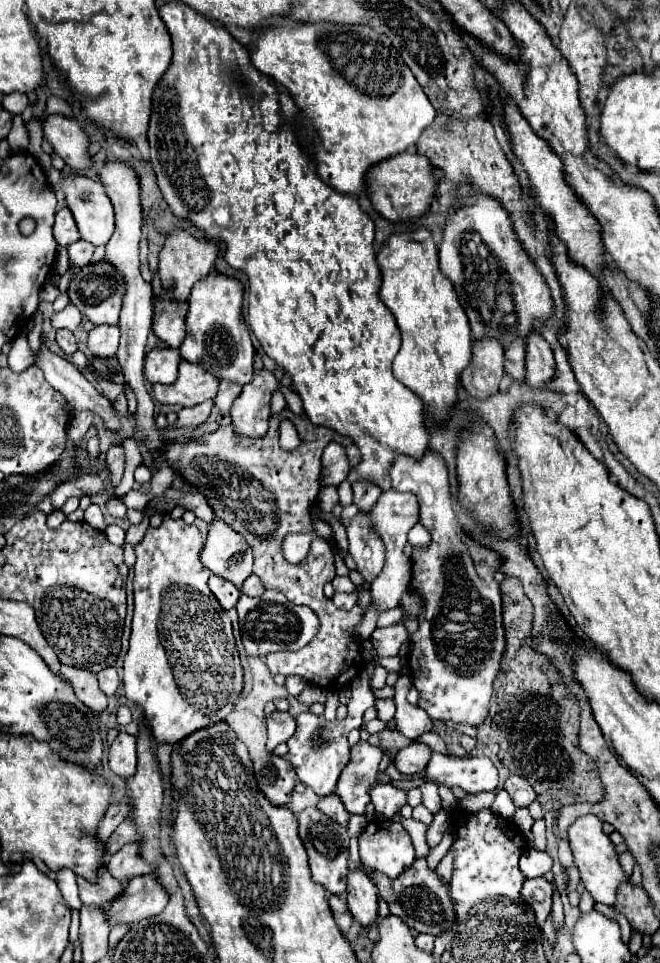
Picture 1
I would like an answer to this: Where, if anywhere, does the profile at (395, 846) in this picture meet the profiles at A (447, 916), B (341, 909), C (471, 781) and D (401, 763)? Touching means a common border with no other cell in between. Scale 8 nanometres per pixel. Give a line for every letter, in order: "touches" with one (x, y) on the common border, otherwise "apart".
A: touches (386, 874)
B: apart
C: apart
D: apart

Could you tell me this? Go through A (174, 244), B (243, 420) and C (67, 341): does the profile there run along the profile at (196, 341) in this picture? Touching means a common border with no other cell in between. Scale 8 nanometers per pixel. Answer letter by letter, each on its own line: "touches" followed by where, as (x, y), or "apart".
A: touches (195, 283)
B: touches (250, 378)
C: apart

